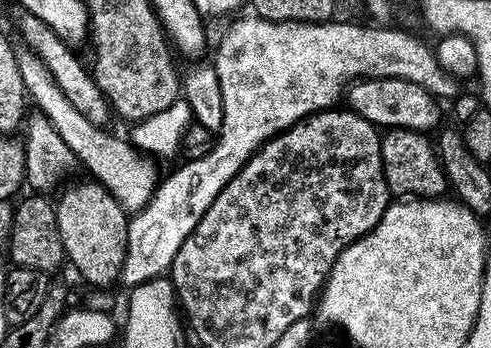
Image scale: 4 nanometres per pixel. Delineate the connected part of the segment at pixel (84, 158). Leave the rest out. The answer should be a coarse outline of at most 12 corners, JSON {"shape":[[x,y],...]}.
{"shape":[[22,47],[29,100],[127,211],[159,188],[155,162],[88,123]]}

